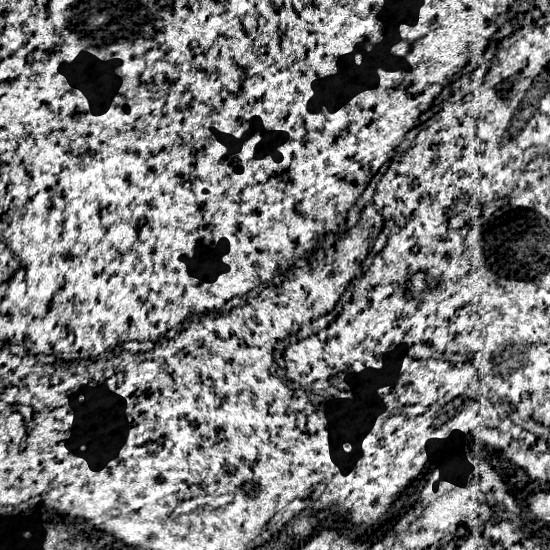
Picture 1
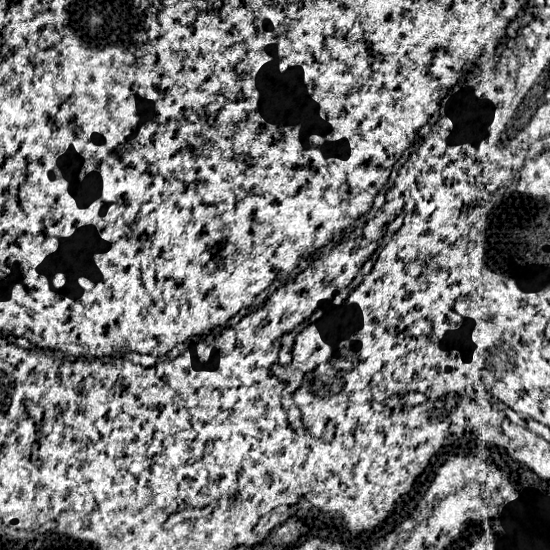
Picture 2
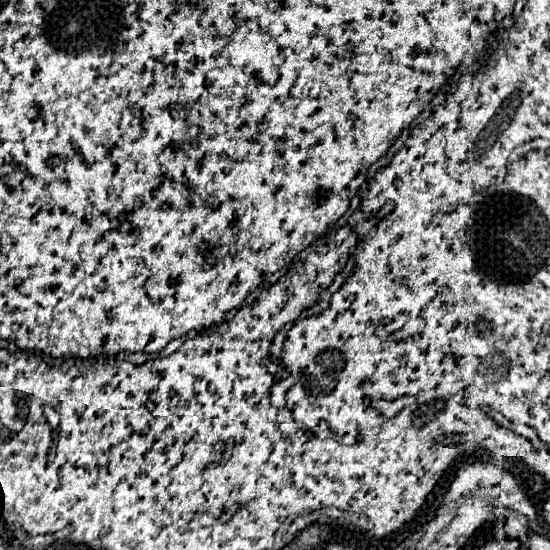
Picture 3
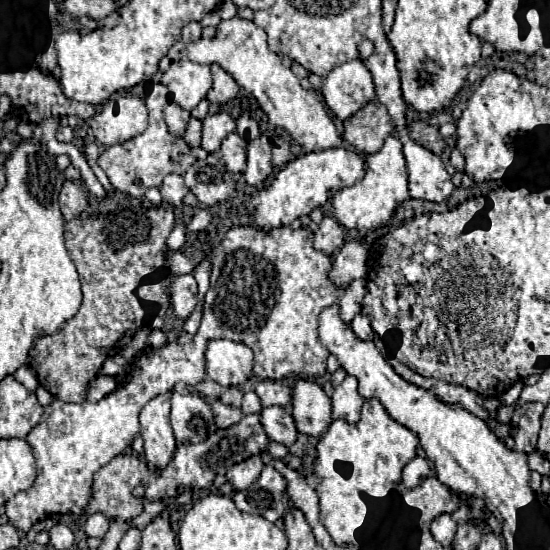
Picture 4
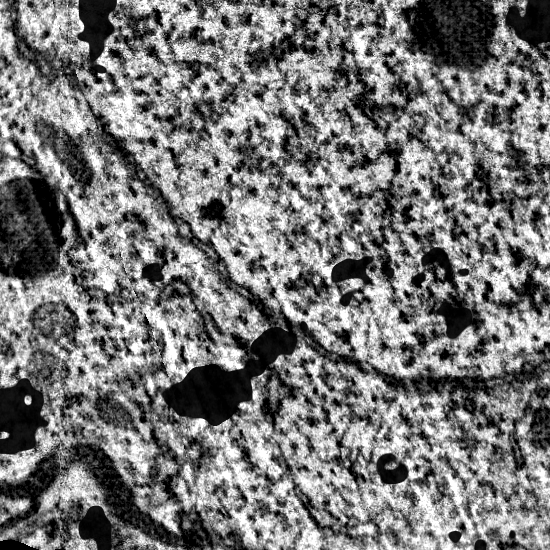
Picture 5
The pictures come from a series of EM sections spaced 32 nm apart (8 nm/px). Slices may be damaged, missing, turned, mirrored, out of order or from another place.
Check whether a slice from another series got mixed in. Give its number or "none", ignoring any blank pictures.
4

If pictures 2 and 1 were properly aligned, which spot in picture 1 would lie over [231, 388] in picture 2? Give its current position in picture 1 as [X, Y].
[233, 376]

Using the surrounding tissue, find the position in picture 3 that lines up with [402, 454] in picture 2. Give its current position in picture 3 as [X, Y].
[422, 456]

